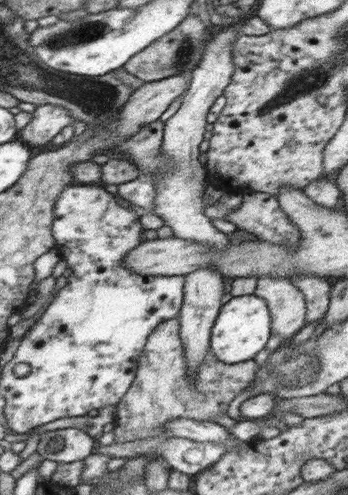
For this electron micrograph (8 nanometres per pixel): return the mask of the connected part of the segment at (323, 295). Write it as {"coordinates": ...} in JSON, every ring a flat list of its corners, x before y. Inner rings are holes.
{"coordinates":[[292,277,289,279,296,287,299,287,300,294,304,295,306,303,306,323,312,324,322,319,326,305,328,305,328,283,324,277]]}

